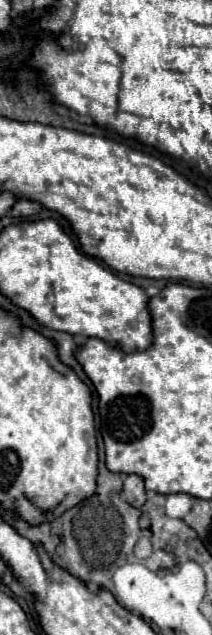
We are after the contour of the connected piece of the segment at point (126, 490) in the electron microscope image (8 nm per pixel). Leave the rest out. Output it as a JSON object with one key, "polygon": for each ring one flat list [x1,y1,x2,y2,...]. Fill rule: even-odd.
{"polygon":[[130,474,124,478,124,488,122,488,122,494,126,498,126,502,134,508,140,508,144,502,146,502,146,490,144,490,144,482,142,478]]}

